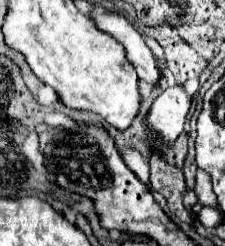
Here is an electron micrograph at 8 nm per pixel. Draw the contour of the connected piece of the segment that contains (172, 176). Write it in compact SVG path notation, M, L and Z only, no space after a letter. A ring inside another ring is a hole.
M155 151L151 161L151 189L161 193L167 203L169 203L169 211L179 217L185 223L191 223L189 213L183 209L183 195L185 195L185 179L183 179L183 171L177 167L171 167L165 163L165 159Z

